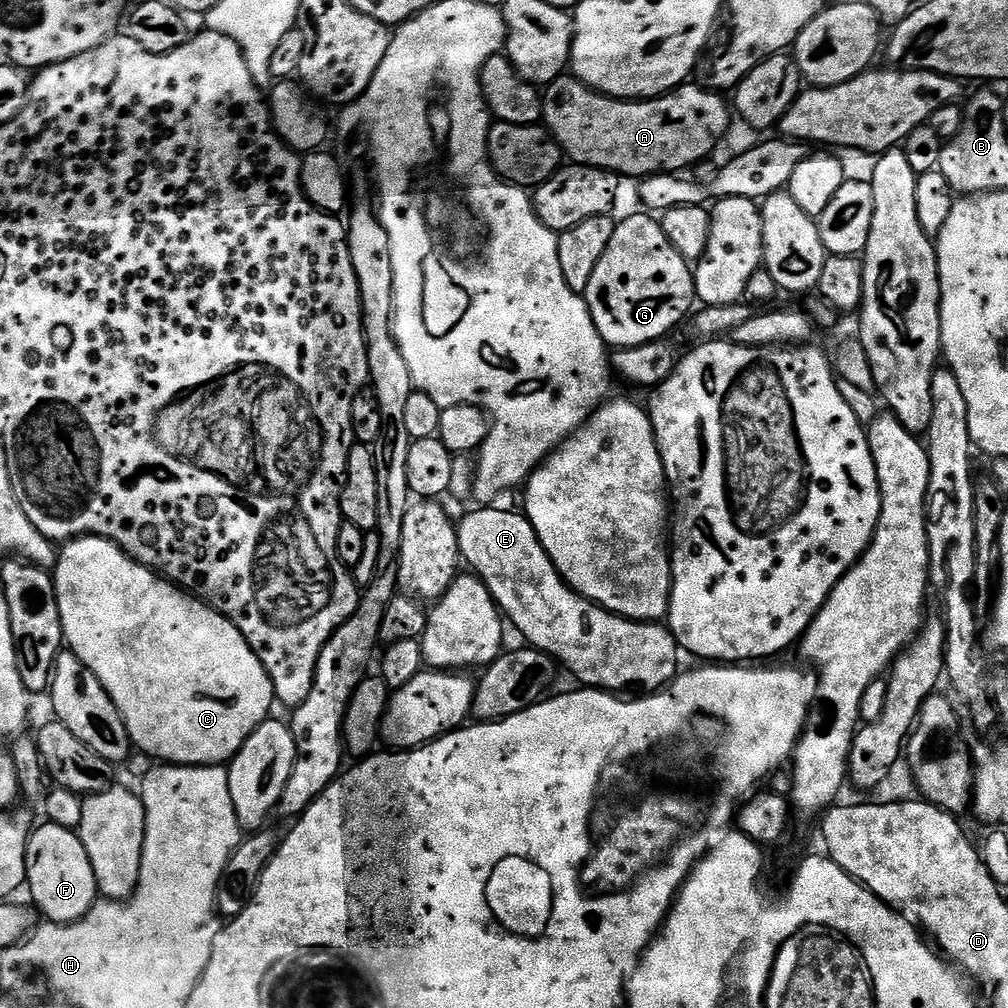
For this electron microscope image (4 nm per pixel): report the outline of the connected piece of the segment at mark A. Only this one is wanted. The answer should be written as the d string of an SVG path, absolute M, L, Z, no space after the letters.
M565 74L547 85L542 96L542 120L559 144L561 153L573 164L605 168L624 178L643 178L660 173L680 174L685 171L683 168L691 169L711 157L716 144L728 131L730 104L724 99L721 93L709 92L707 88L701 88L699 83L685 82L679 88L650 100L618 100L595 92L581 80Z

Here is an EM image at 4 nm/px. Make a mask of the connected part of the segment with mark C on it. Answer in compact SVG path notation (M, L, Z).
M81 536L67 541L59 549L54 579L56 581L56 601L67 647L88 667L90 674L94 674L94 678L102 682L106 694L114 702L114 706L120 712L120 717L124 719L124 725L133 745L139 751L141 748L146 755L153 756L153 761L165 764L211 762L221 766L227 765L237 750L246 742L246 738L250 738L250 734L254 734L258 725L264 723L266 717L271 713L268 711L271 710L276 700L272 683L258 654L252 652L252 647L248 645L246 638L242 638L239 630L221 612L214 611L203 600L193 596L190 592L185 592L171 580L156 575L138 561L131 560L112 540L107 540L105 536Z

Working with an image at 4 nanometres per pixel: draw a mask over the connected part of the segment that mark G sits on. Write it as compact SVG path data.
M655 215L628 216L617 223L614 238L598 262L583 297L604 343L613 349L637 348L663 340L671 328L693 311L696 281L689 261L666 238L664 225Z

